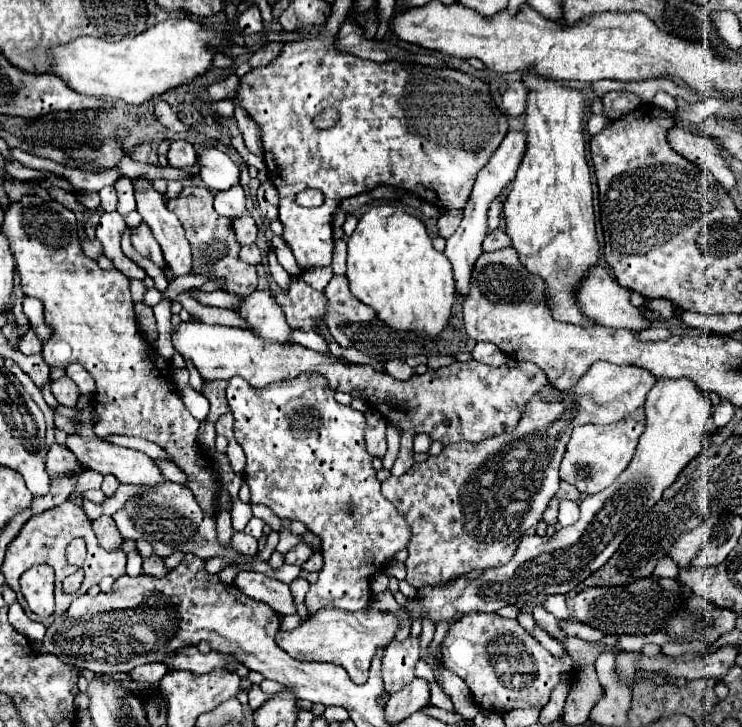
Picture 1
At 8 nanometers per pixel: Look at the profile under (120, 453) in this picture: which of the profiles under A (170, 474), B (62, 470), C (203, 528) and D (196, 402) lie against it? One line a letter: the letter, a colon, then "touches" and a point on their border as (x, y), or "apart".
A: touches (159, 470)
B: touches (73, 454)
C: touches (154, 484)
D: apart

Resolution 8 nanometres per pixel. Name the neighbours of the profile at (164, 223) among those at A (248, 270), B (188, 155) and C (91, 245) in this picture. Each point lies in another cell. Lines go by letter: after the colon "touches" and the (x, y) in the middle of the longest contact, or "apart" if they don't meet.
A: touches (184, 234)
B: apart
C: apart

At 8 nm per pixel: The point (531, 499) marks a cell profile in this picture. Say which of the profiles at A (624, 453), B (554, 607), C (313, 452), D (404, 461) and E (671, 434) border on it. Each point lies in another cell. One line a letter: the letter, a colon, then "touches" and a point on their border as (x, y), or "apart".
A: touches (571, 434)
B: apart
C: touches (398, 513)
D: touches (400, 475)
E: touches (481, 569)

